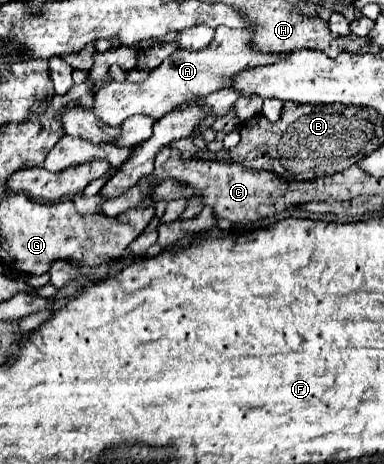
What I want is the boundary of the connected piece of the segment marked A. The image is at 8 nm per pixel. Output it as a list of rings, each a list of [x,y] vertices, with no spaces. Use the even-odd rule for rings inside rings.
[[[217,27],[215,39],[199,51],[179,49],[173,55],[169,55],[159,67],[155,67],[149,77],[143,83],[119,83],[109,81],[99,87],[95,93],[95,111],[101,117],[103,123],[117,127],[127,117],[143,113],[149,117],[163,117],[171,109],[175,109],[179,103],[185,103],[191,97],[207,97],[213,91],[219,91],[227,87],[235,75],[239,75],[245,69],[269,65],[271,61],[277,61],[281,53],[263,53],[253,45],[253,31],[251,29],[231,29],[231,27]]]

